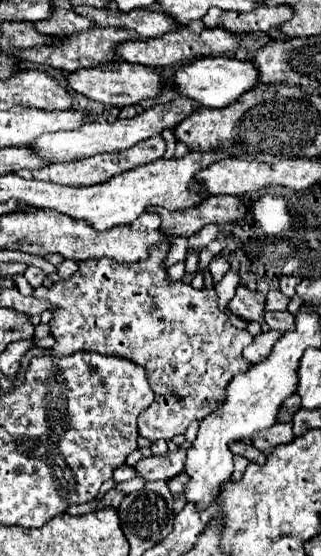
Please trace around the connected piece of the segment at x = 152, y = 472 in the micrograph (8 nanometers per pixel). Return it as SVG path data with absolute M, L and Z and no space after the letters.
M178 449L176 453L166 453L162 457L152 455L148 459L140 459L134 469L144 481L170 481L184 471L184 449Z

